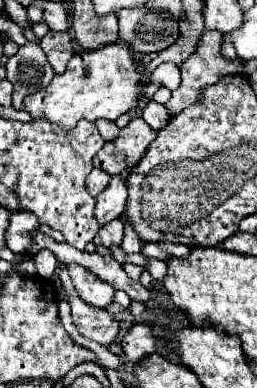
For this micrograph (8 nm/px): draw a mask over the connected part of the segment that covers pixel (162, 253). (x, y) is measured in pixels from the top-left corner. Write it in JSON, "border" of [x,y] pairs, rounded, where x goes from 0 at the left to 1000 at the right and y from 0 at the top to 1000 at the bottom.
{"border":[[[549,621],[549,652],[564,662],[595,662],[595,668],[626,668],[650,673],[658,662],[728,662],[735,637],[720,631],[689,631],[689,626],[572,626]]]}

